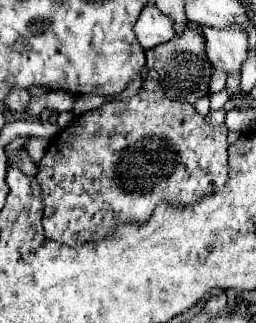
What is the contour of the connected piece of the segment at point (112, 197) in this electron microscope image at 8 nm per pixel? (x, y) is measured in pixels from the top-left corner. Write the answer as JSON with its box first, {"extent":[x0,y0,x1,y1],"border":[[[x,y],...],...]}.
{"extent":[37,71,229,247],"border":[[[149,71],[147,77],[145,77],[145,81],[143,81],[143,87],[139,89],[137,95],[133,95],[129,99],[105,101],[99,109],[75,117],[71,125],[67,125],[65,129],[61,129],[51,139],[51,143],[47,147],[47,153],[41,159],[39,171],[37,171],[37,181],[41,185],[43,201],[45,201],[45,215],[43,215],[45,235],[49,239],[53,239],[53,241],[59,241],[63,245],[75,247],[75,245],[81,245],[81,243],[87,243],[87,241],[97,241],[97,239],[103,239],[103,237],[111,235],[113,233],[111,227],[115,227],[117,223],[145,223],[151,217],[155,205],[161,203],[161,201],[167,201],[167,203],[173,203],[173,205],[189,205],[189,203],[195,203],[201,197],[205,197],[205,195],[209,195],[209,193],[213,193],[213,191],[217,191],[217,189],[221,189],[225,185],[227,171],[229,171],[229,167],[227,167],[227,147],[229,147],[229,143],[227,143],[227,127],[225,127],[225,123],[213,125],[213,123],[209,123],[207,117],[199,115],[193,105],[169,101],[165,97],[165,93],[161,91],[157,71]]]}

